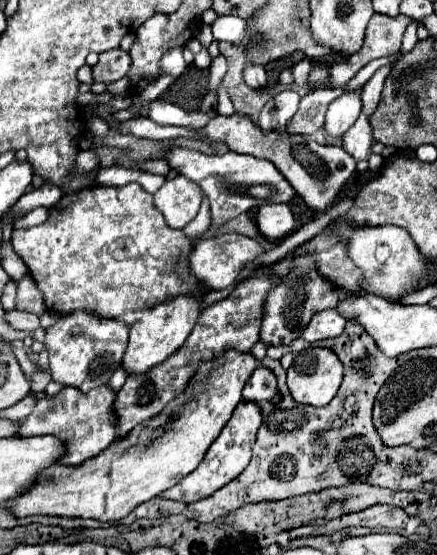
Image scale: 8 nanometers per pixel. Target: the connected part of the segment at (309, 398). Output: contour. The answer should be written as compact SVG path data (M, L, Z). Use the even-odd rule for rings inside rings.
M305 348L287 370L287 386L295 402L325 406L343 382L343 364L337 354L327 348Z

